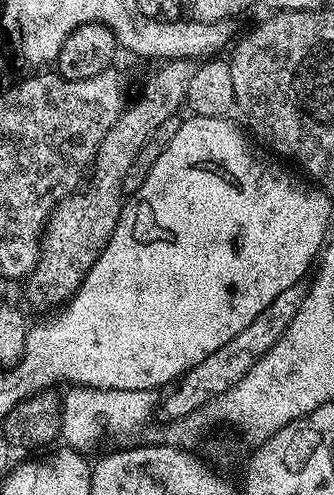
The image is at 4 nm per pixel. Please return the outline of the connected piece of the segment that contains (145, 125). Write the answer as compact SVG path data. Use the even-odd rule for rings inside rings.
M171 58L146 82L138 102L131 101L122 111L121 117L104 136L92 167L92 177L83 192L75 193L61 202L46 224L42 240L42 257L34 269L32 281L50 298L69 300L80 288L86 273L96 264L100 252L108 244L120 212L124 205L124 176L132 168L132 160L140 156L140 148L168 120L168 116L179 113L186 106L188 84L192 84L195 63L189 58Z

